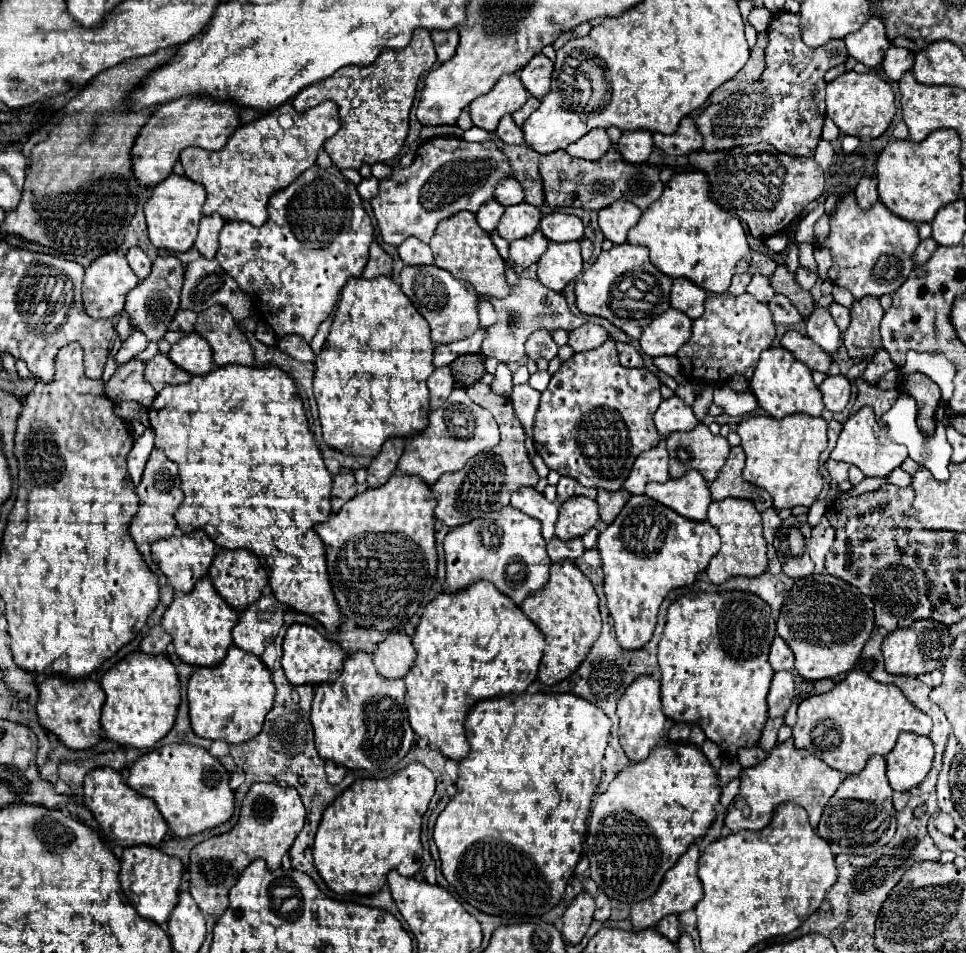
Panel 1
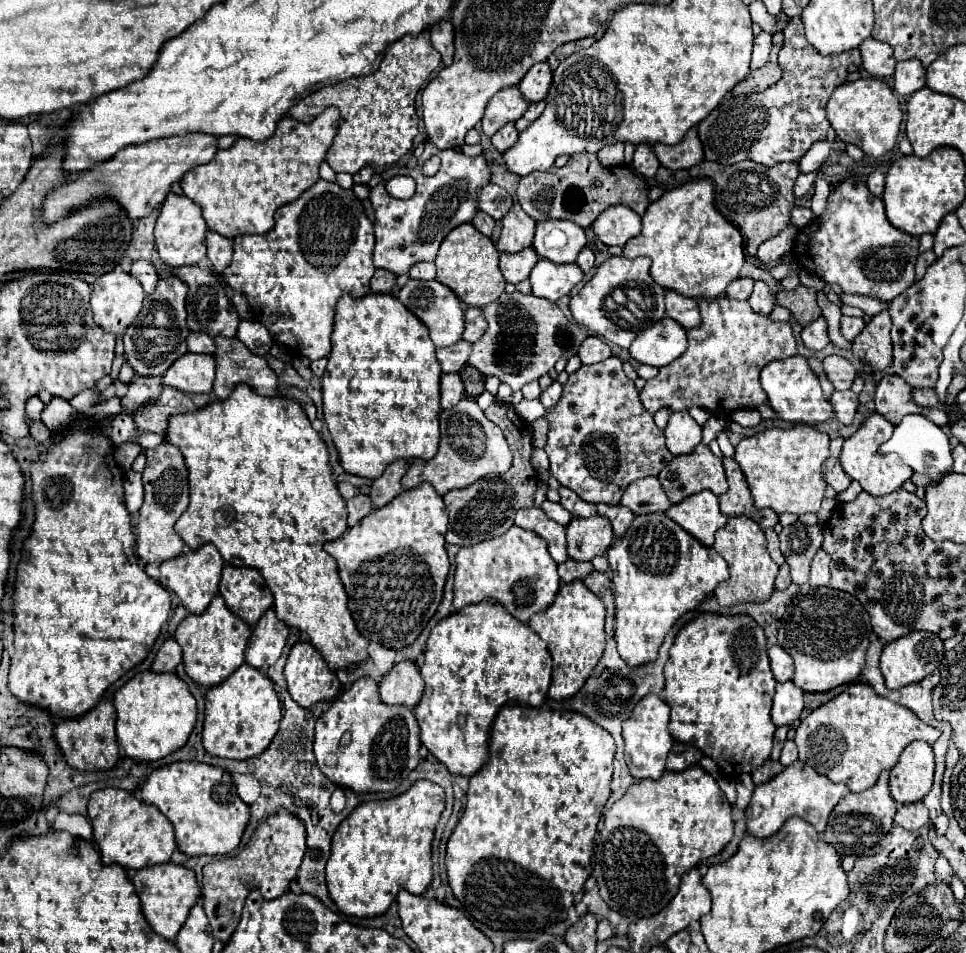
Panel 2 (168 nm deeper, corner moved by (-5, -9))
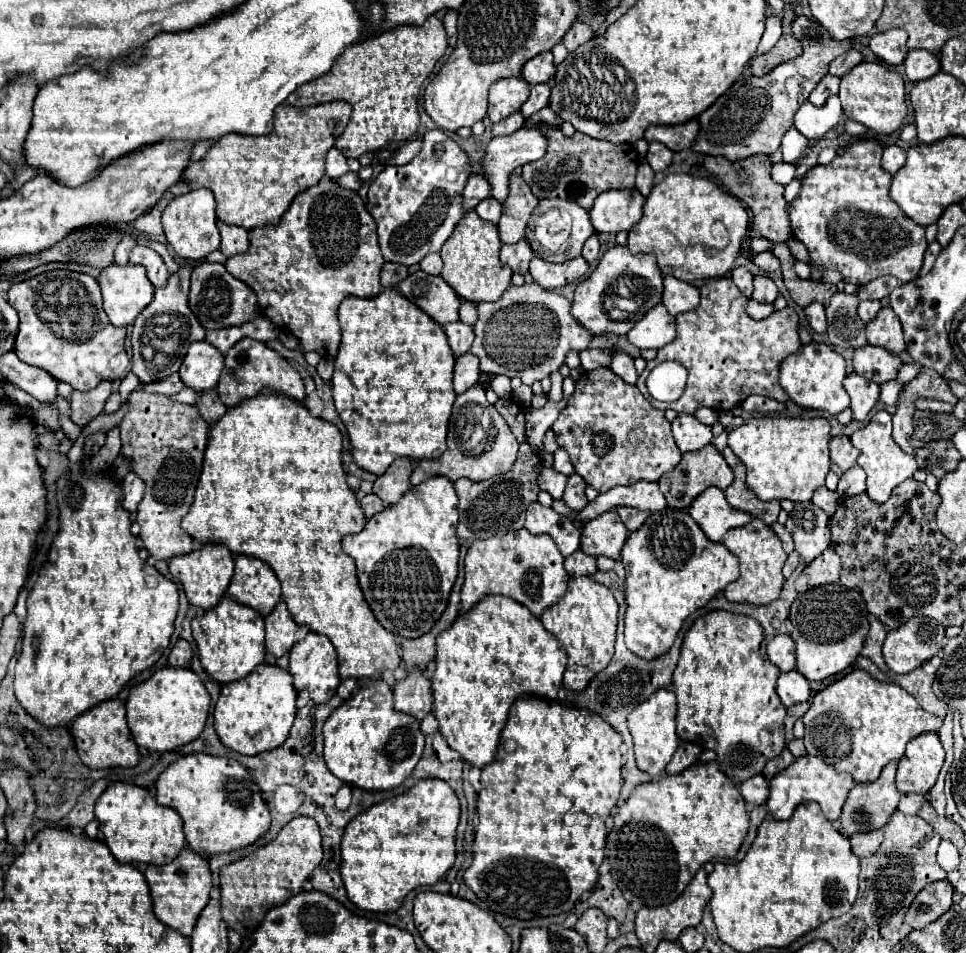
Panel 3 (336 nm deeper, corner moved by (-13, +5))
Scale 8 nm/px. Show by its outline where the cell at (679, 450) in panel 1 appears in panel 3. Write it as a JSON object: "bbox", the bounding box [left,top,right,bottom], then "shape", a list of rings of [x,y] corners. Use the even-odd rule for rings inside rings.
{"bbox":[659,444,733,510],"shape":[[[707,444],[699,452],[687,452],[687,454],[683,454],[681,462],[665,478],[659,478],[659,488],[665,494],[667,506],[685,510],[693,502],[693,498],[697,498],[705,488],[719,486],[721,490],[725,490],[731,482],[733,482],[733,472],[731,472],[729,464],[725,462],[723,454],[717,450],[715,444]]]}

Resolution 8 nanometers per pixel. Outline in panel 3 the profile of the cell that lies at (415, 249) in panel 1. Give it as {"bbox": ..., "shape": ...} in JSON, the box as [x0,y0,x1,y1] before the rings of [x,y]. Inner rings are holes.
{"bbox":[419,254,443,276],"shape":[[[427,254],[419,266],[421,266],[423,272],[427,272],[427,274],[435,274],[435,276],[437,276],[437,274],[441,274],[443,260],[441,260],[439,254]]]}

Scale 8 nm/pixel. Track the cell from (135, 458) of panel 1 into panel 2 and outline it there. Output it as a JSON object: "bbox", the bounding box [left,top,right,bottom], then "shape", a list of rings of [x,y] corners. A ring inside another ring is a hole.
{"bbox":[125,470,143,514],"shape":[[[129,470],[125,474],[125,506],[131,514],[139,512],[141,504],[143,504],[143,482],[141,482],[141,474]]]}

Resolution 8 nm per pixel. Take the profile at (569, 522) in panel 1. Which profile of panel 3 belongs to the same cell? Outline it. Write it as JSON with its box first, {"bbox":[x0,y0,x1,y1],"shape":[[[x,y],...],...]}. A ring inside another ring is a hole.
{"bbox":[581,510,627,558],"shape":[[[615,510],[599,514],[591,522],[581,526],[581,550],[591,556],[619,558],[623,542],[627,540],[627,528]]]}

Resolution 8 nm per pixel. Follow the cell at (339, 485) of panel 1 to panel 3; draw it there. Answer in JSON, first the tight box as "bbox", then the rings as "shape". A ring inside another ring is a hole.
{"bbox":[361,494,385,518],"shape":[[[367,494],[361,498],[361,508],[365,512],[365,518],[373,518],[377,512],[381,512],[385,508],[385,502],[381,498],[377,498],[377,494]]]}

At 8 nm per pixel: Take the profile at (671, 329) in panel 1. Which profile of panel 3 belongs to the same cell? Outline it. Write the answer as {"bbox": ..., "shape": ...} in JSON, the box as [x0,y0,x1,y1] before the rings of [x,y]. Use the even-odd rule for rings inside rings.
{"bbox":[627,304,675,348],"shape":[[[663,304],[649,310],[627,334],[631,344],[637,348],[663,348],[675,340],[675,318],[667,314]]]}

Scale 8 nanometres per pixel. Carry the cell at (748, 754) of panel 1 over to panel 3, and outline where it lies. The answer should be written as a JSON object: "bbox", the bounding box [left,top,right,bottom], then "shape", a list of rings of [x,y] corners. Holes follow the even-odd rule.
{"bbox":[763,748,795,780],"shape":[[[785,748],[777,758],[771,758],[771,762],[767,762],[767,766],[763,768],[763,776],[765,776],[767,780],[769,780],[769,778],[773,778],[777,772],[785,770],[793,760],[795,760],[795,758],[793,758],[793,754]]]}

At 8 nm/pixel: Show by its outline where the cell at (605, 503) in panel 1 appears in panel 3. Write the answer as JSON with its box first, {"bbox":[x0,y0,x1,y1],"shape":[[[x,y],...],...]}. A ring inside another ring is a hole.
{"bbox":[617,506,649,532],"shape":[[[619,506],[619,510],[617,510],[617,514],[621,516],[621,520],[623,520],[623,524],[627,526],[627,530],[629,532],[633,532],[633,530],[637,530],[643,522],[645,522],[645,518],[649,516],[647,512],[643,512],[643,510],[635,510],[635,508],[623,508],[623,506]]]}

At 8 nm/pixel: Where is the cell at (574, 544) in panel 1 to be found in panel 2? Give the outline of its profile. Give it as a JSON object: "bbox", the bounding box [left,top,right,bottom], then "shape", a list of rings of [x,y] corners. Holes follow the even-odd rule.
{"bbox":[559,558,593,584],"shape":[[[569,558],[567,562],[559,564],[559,576],[561,576],[561,582],[565,582],[565,584],[575,582],[575,580],[583,580],[591,572],[593,572],[593,564],[591,562],[577,562],[577,560]]]}

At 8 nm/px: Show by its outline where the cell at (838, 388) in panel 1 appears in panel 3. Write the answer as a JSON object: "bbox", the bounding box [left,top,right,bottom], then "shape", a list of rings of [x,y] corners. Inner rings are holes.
{"bbox":[843,374,879,420],"shape":[[[849,374],[843,382],[845,392],[851,398],[851,410],[855,420],[865,420],[869,410],[875,406],[879,400],[879,384],[859,376],[859,374]]]}

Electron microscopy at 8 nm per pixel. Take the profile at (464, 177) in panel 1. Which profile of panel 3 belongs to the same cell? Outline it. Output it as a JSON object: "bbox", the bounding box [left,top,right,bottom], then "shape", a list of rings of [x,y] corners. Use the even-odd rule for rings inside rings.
{"bbox":[367,130,473,266],"shape":[[[431,130],[423,136],[421,152],[403,166],[389,164],[373,180],[369,188],[367,210],[377,222],[377,236],[383,258],[411,266],[421,262],[423,256],[439,252],[445,240],[451,236],[455,224],[463,218],[463,190],[473,168],[467,152],[451,140],[443,130]],[[441,142],[445,146],[439,160],[433,158],[433,146]]]}

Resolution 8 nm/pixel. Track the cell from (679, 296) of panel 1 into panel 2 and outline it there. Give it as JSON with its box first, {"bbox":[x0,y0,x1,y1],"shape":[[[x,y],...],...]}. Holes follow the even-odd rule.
{"bbox":[665,290,699,328],"shape":[[[673,290],[665,292],[665,306],[667,306],[667,316],[675,322],[679,322],[683,328],[695,328],[699,326],[699,308],[697,302],[691,298],[685,298]]]}

